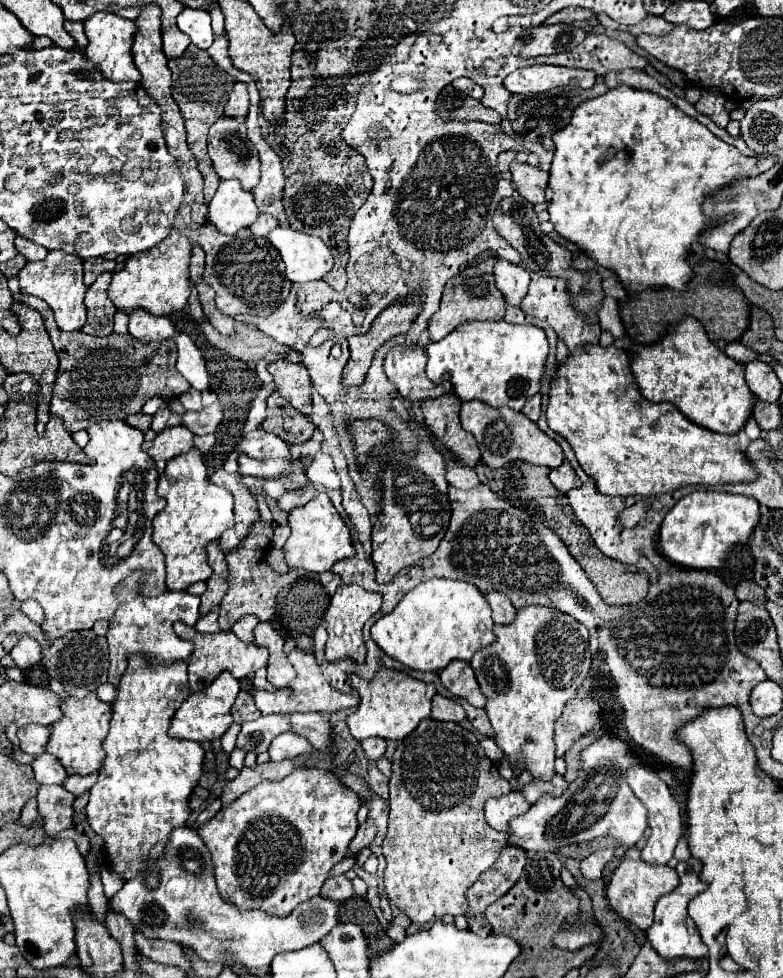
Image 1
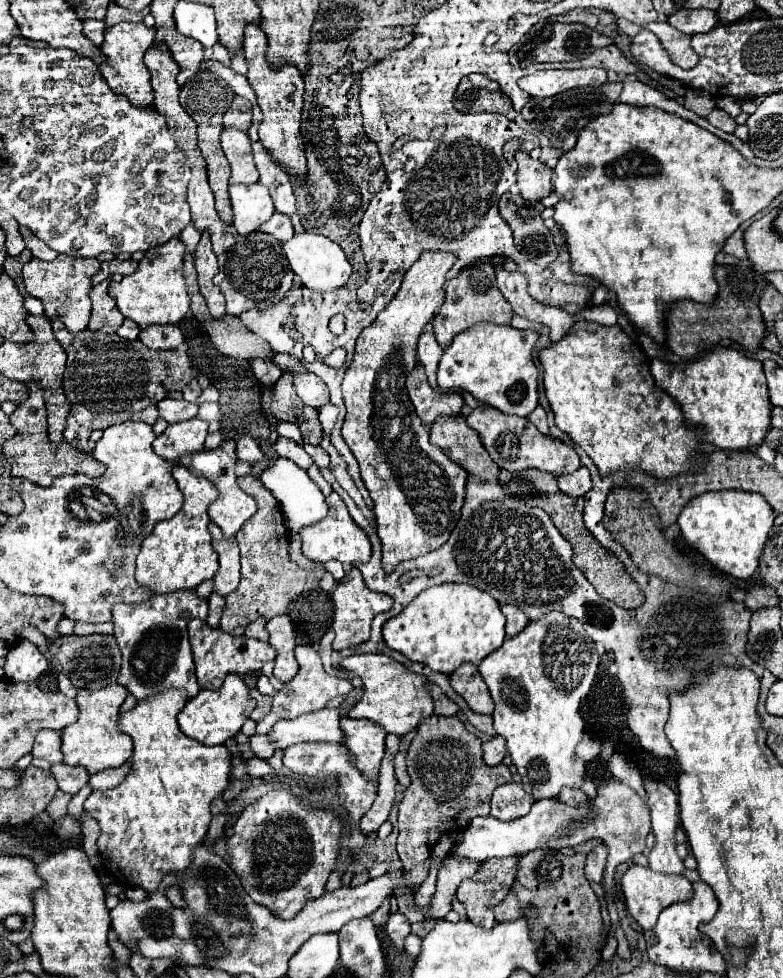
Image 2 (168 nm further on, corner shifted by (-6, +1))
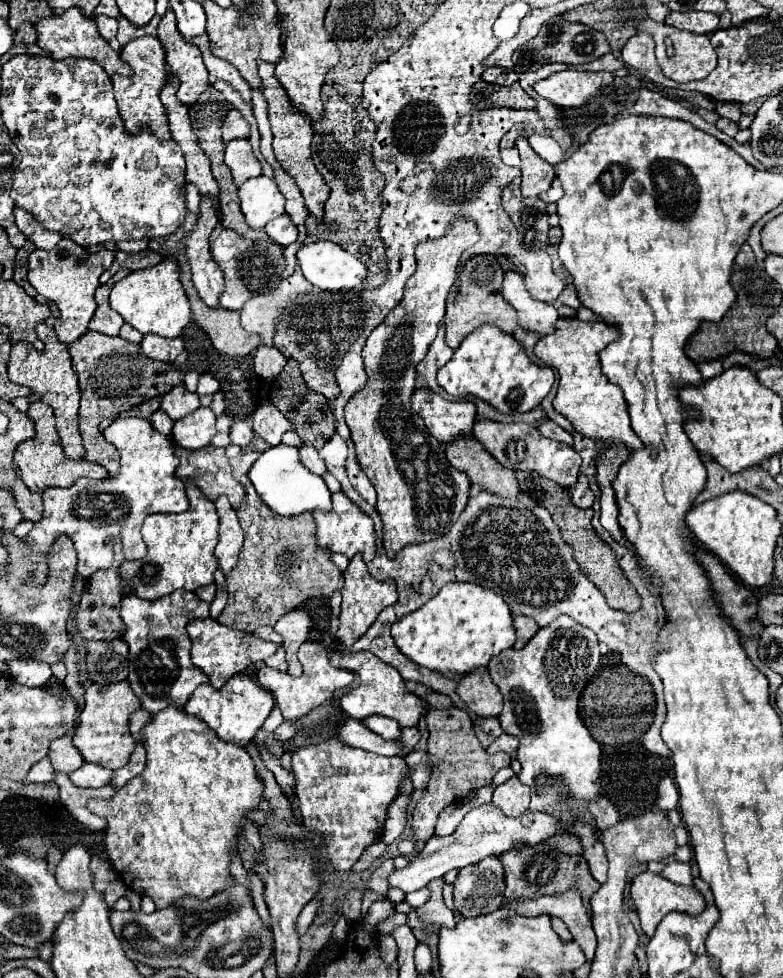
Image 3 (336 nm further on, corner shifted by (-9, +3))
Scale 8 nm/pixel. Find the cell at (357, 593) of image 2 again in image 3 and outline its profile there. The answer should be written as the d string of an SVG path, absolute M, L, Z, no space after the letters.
M356 554L346 572L344 572L344 588L342 588L342 612L340 612L340 628L336 632L338 640L346 646L352 646L360 636L366 634L366 630L372 626L372 622L378 618L378 614L386 608L396 604L398 592L394 580L376 580L370 576L366 564L362 562L362 554Z

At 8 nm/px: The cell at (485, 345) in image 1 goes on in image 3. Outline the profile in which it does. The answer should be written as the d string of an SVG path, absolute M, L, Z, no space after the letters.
M484 324L468 334L460 348L454 350L452 360L438 370L438 384L452 396L472 394L502 414L516 414L528 412L544 400L554 384L554 370L532 364L512 334L506 336L496 326Z

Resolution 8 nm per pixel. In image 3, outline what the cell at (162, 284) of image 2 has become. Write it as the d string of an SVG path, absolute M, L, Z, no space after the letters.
M164 258L160 264L144 270L130 272L110 292L110 306L124 318L126 324L142 334L158 334L164 338L176 338L190 322L190 302L180 284L178 264L172 258Z

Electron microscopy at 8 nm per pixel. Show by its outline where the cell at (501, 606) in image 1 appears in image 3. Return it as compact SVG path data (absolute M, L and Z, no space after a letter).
M516 616L514 628L516 628L516 634L518 634L514 650L522 650L526 646L526 642L540 630L540 626L532 618L526 618L526 616Z

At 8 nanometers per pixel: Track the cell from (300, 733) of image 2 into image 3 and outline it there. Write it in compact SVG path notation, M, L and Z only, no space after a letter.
M352 718L344 720L338 740L342 740L348 746L356 746L356 748L380 754L380 756L400 756L402 754L402 746L398 740L384 740L382 736L362 726L360 720L352 720Z

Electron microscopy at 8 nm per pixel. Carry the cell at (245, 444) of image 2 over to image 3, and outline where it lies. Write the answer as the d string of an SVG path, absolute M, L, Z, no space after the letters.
M234 420L232 428L230 428L230 440L232 440L232 444L238 444L238 446L244 448L244 446L250 444L252 438L254 438L252 426L248 422L244 422L244 420Z

